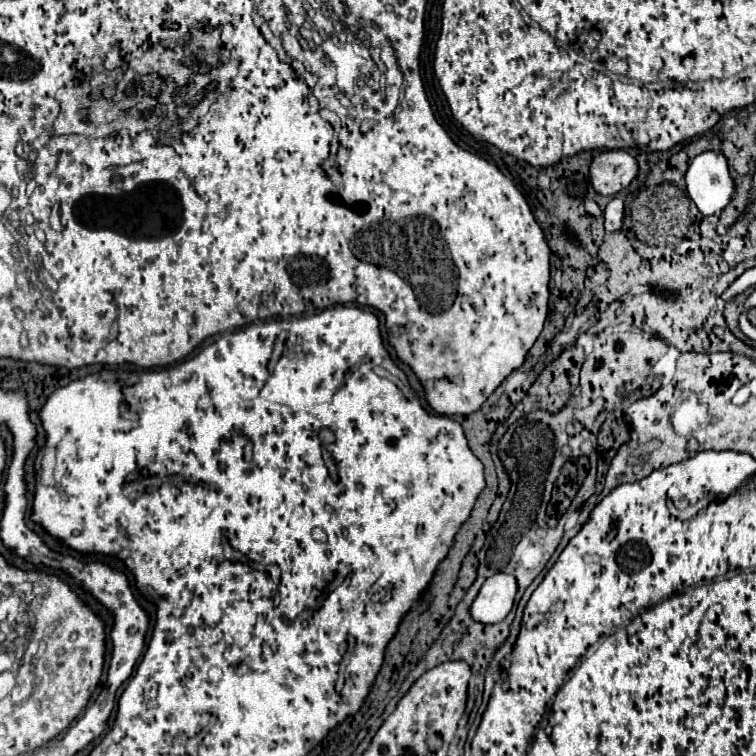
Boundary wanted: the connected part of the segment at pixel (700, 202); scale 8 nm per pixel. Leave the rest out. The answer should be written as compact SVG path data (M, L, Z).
M702 152L686 172L686 190L704 216L720 214L734 194L734 180L724 154Z

